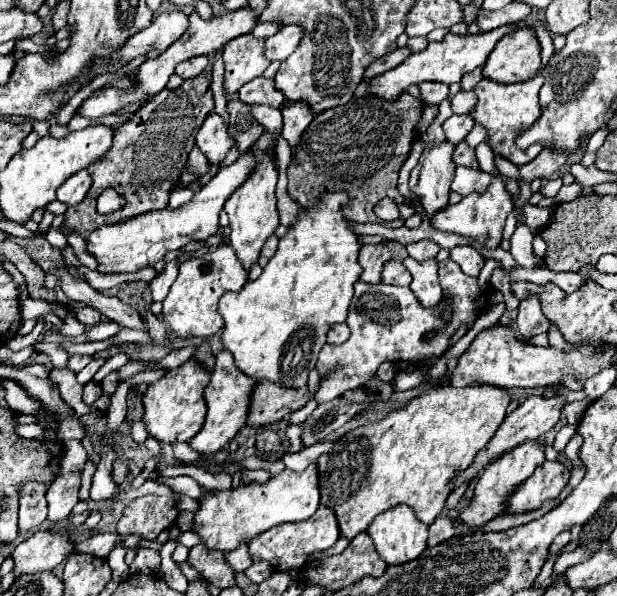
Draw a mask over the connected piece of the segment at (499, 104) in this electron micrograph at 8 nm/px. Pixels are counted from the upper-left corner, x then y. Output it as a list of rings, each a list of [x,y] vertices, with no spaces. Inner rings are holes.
[[[537,74],[535,78],[531,78],[527,82],[519,82],[519,84],[499,84],[499,82],[483,78],[473,88],[473,92],[477,94],[479,100],[477,100],[475,108],[469,112],[469,116],[475,120],[475,124],[481,124],[487,130],[487,144],[491,146],[491,150],[497,156],[501,156],[517,166],[531,162],[541,152],[541,148],[527,148],[527,150],[515,148],[515,136],[519,132],[523,132],[525,128],[529,128],[537,120],[537,116],[541,116],[541,106],[539,106],[539,88],[541,86],[543,86],[543,76]]]

